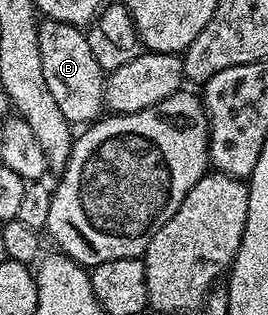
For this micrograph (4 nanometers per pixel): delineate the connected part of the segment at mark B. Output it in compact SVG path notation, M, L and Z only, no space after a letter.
M43 20L38 27L40 35L40 63L44 66L44 80L48 82L48 91L56 99L56 107L64 119L74 127L86 127L103 116L106 103L107 74L96 63L92 47L88 47L85 32L77 25Z

